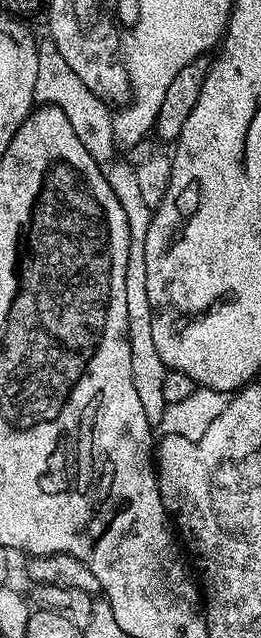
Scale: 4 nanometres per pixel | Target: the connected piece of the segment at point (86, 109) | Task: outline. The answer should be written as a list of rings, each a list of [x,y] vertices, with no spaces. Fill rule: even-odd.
[[[48,35],[37,39],[38,52],[37,79],[35,80],[35,98],[39,105],[51,105],[62,108],[66,118],[74,126],[78,138],[86,144],[87,152],[101,164],[113,159],[116,145],[113,140],[113,122],[111,109],[95,89],[87,88],[58,50],[54,40]]]

